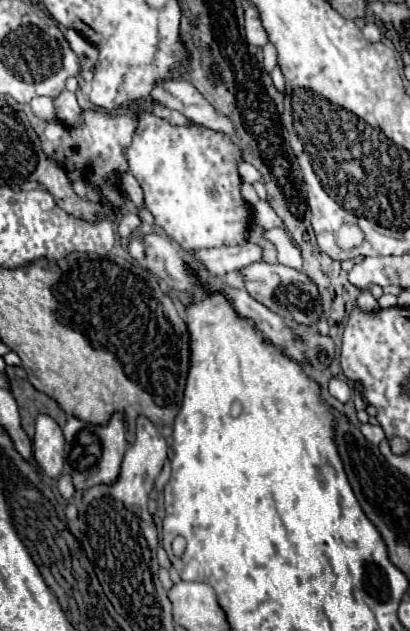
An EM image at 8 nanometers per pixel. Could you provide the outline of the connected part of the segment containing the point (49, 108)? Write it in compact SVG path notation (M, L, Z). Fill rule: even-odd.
M34 97L32 99L32 111L36 117L40 117L42 121L58 121L54 115L54 105L52 105L52 97Z

